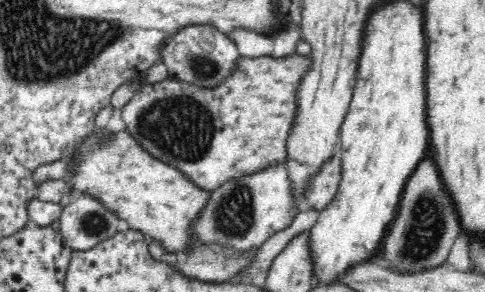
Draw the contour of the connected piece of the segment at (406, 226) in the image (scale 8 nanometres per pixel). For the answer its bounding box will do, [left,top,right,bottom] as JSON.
[378,156,465,275]

